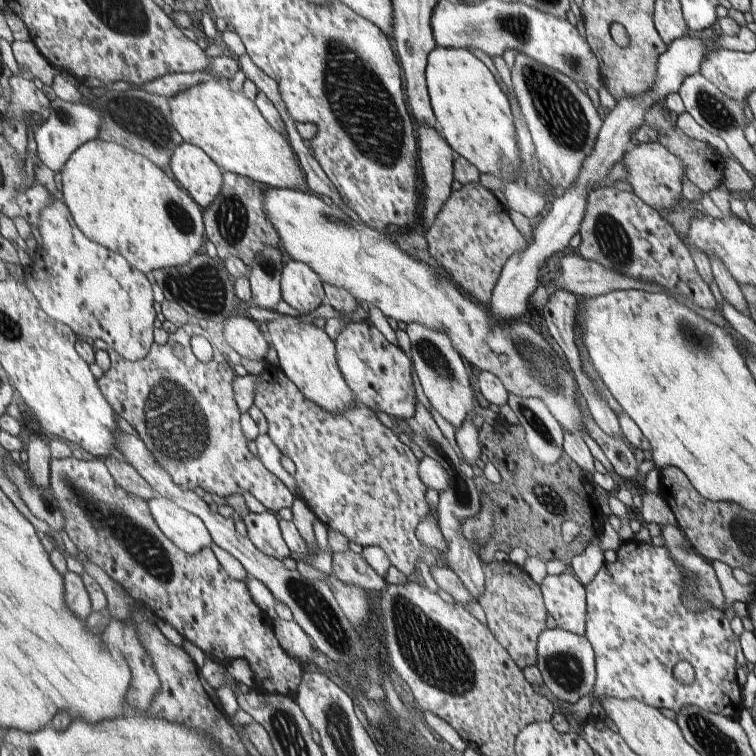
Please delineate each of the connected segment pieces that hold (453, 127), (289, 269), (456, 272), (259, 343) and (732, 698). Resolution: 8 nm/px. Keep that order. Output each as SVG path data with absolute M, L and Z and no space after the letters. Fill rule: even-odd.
M436 46L427 61L426 77L439 132L451 148L480 172L493 174L503 183L523 182L526 168L518 148L510 104L486 64L468 49Z
M289 259L282 275L284 302L294 310L302 315L310 314L322 304L325 288L322 288L322 279L311 266Z
M474 182L451 192L447 204L438 213L425 237L430 256L436 260L438 267L451 274L464 290L484 305L491 301L492 290L495 290L504 265L526 248L526 240L512 224L506 208L493 192Z
M239 311L226 320L226 323L224 338L240 357L267 362L266 356L270 346L264 340L258 326L254 324L254 320L248 320L248 315Z
M632 540L623 542L616 552L616 562L606 561L586 586L587 630L584 635L594 649L597 670L597 679L591 694L593 698L599 703L606 696L636 699L657 709L670 708L676 713L684 706L696 705L702 710L722 713L738 720L742 708L745 708L742 704L742 690L736 682L738 640L734 638L726 616L711 605L706 611L695 613L683 605L683 570L666 547ZM682 660L689 662L695 672L695 680L690 686L680 684L672 673L674 666Z

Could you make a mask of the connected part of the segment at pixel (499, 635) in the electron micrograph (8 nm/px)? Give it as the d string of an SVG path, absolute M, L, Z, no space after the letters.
M511 560L492 561L484 565L483 572L485 573L485 591L478 602L486 614L486 626L522 670L535 665L537 642L540 633L546 629L547 616L541 586L532 580L523 567L519 567Z

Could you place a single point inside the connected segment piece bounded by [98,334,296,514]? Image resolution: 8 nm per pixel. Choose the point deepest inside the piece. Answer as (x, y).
(184, 410)

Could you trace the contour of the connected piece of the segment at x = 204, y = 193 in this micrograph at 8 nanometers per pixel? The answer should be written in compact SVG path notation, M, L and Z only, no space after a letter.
M184 141L171 156L169 168L200 206L210 206L222 193L222 172L202 147Z

